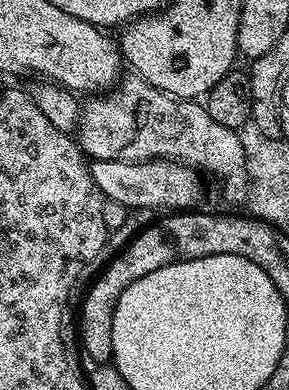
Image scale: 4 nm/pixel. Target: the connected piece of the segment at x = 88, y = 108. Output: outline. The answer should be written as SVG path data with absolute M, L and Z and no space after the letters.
M133 73L127 74L113 89L91 94L87 99L90 100L87 103L85 100L80 107L76 142L91 160L128 159L132 163L147 163L150 159L173 159L199 172L211 171L212 174L219 175L222 178L222 195L228 202L234 203L237 199L242 201L247 198L245 151L238 132L214 121L201 102L175 99L173 95L167 95L150 83L145 83Z

